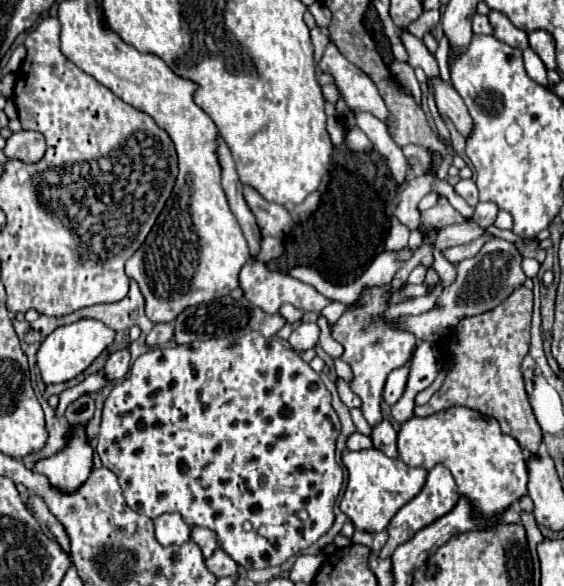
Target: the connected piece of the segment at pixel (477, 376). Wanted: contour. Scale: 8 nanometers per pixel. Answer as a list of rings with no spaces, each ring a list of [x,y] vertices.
[[[519,287],[509,297],[509,301],[501,305],[501,311],[489,311],[481,315],[483,319],[473,317],[469,321],[461,321],[451,333],[447,345],[449,357],[453,357],[455,363],[443,387],[431,397],[427,405],[415,407],[415,415],[427,417],[455,405],[465,405],[495,417],[503,433],[509,433],[519,441],[519,445],[523,445],[531,453],[537,453],[537,447],[541,443],[541,427],[529,405],[519,369],[530,347],[532,312],[532,290]]]

